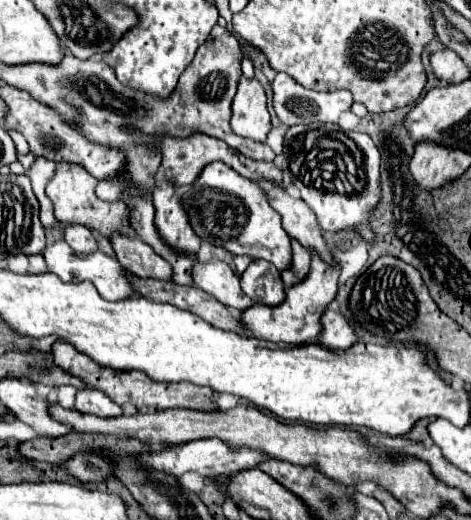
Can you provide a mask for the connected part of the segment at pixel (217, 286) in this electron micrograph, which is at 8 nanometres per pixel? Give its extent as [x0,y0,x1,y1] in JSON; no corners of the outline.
[192,259,254,311]

